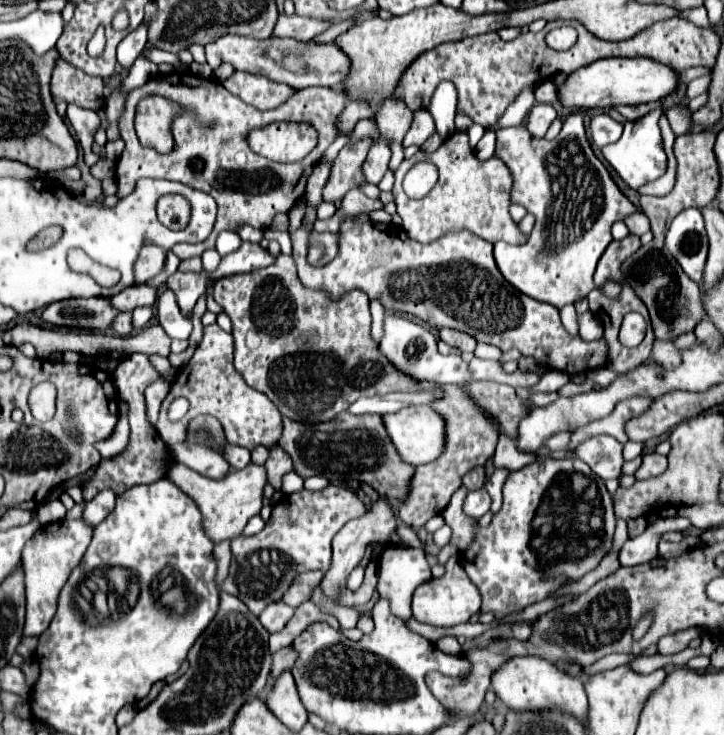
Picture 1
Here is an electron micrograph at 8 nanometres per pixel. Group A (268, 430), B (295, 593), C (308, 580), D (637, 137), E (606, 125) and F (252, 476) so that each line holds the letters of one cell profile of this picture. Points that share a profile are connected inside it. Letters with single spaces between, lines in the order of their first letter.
A
B C
D
E
F

